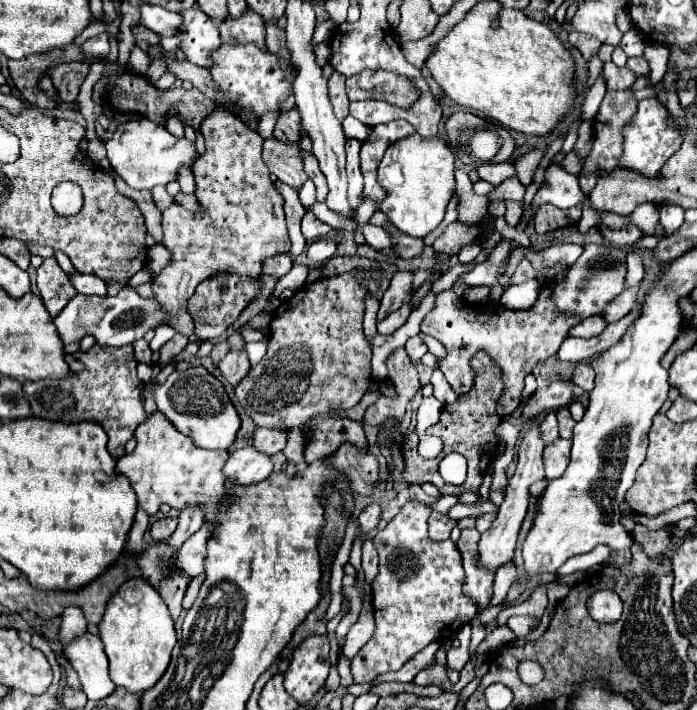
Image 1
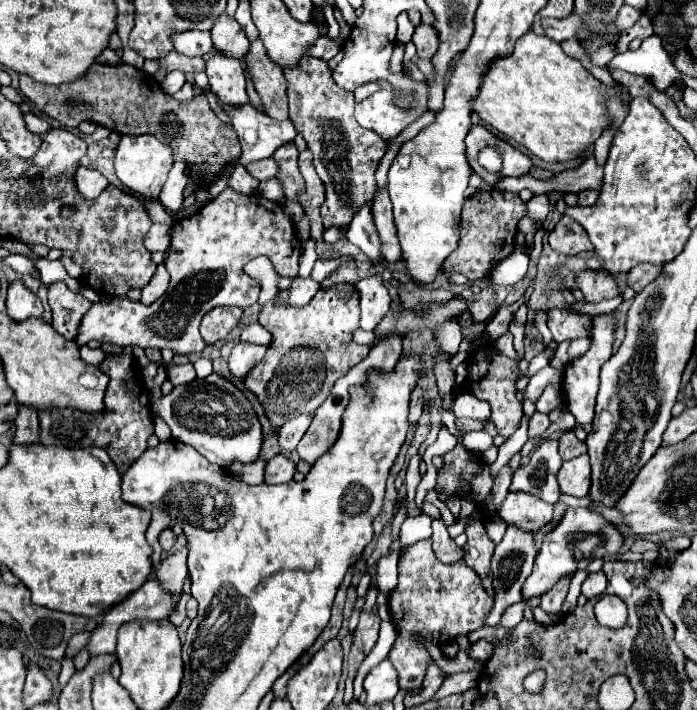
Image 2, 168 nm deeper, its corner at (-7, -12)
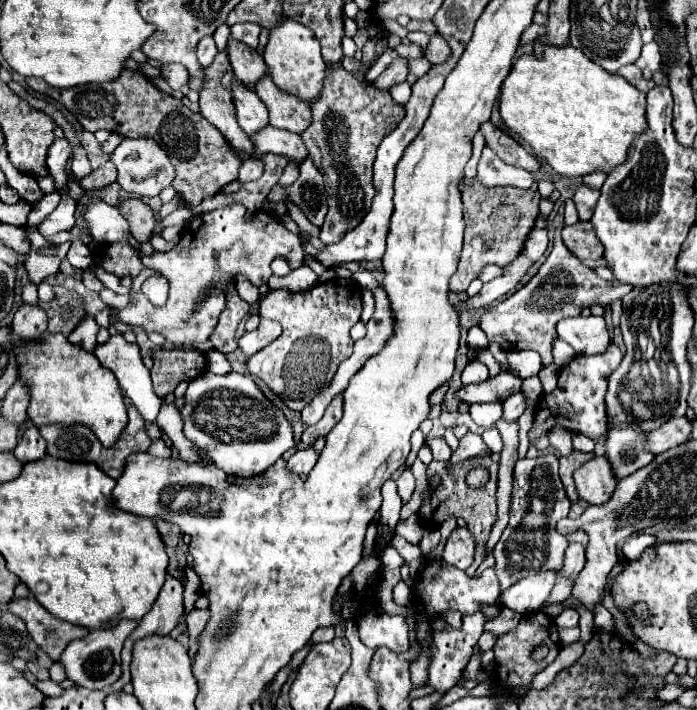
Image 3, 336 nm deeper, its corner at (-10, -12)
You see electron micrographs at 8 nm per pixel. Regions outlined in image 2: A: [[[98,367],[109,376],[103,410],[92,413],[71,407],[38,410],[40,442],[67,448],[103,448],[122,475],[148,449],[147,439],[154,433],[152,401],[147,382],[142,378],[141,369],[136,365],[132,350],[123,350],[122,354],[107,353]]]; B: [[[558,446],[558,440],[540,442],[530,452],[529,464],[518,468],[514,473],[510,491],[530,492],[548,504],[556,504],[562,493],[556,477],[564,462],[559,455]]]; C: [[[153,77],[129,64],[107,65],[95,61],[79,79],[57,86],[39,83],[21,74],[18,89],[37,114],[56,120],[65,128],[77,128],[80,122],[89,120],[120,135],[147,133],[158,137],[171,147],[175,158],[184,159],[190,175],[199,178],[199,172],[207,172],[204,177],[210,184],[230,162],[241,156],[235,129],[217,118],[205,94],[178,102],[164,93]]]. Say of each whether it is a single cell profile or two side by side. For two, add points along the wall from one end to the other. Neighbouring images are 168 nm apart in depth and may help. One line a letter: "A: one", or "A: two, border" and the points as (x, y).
A: one
B: one
C: one

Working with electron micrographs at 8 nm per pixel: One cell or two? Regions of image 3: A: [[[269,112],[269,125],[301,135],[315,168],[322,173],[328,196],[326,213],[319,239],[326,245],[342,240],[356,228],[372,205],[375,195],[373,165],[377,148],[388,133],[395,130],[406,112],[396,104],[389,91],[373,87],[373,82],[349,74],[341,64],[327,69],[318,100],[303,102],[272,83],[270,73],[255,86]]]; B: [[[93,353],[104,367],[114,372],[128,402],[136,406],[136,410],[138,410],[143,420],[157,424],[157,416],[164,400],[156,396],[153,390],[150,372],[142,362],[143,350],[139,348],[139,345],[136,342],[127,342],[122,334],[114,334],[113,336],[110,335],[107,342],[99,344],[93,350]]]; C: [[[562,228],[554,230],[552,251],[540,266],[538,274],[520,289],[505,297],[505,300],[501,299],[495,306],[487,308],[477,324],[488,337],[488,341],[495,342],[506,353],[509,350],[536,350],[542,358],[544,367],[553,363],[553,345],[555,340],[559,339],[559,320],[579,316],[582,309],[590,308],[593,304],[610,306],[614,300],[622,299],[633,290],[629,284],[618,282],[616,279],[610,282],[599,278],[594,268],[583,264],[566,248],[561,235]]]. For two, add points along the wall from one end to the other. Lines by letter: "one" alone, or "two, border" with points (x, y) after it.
A: two, border (309, 103), (310, 122), (301, 135)
B: one
C: one

